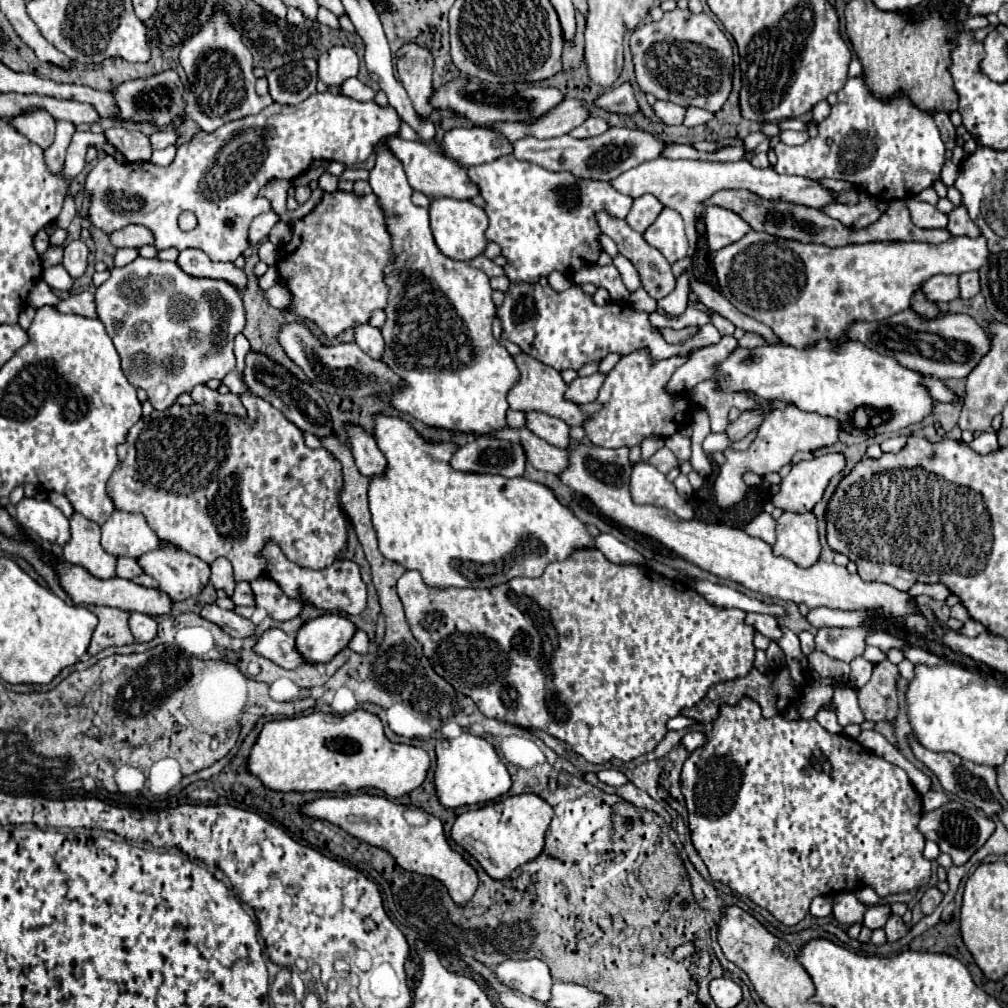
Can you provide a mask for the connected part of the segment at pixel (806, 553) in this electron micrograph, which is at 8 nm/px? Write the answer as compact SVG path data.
M812 511L782 515L778 519L774 553L800 567L812 567L822 553L816 515Z

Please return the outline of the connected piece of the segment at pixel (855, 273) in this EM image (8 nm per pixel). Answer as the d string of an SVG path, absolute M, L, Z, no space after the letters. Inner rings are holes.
M750 231L746 233L740 241L720 249L714 257L714 269L716 269L716 277L718 277L718 283L720 283L720 289L724 293L724 297L738 309L742 311L744 315L756 319L756 321L762 321L764 325L768 325L776 337L780 339L780 343L784 345L792 345L796 349L802 349L806 345L812 345L814 341L818 339L834 339L834 341L840 341L846 337L846 329L852 321L860 319L860 321L880 321L880 319L886 319L890 315L896 315L904 309L908 309L912 305L912 297L914 293L922 287L924 281L928 281L928 277L932 275L938 275L938 273L944 273L944 275L962 275L966 271L976 271L980 269L988 259L988 249L986 249L986 239L980 235L976 239L970 239L970 237L950 237L948 241L940 243L940 245L932 245L932 243L904 243L904 241L898 241L898 243L892 243L892 241L878 241L878 243L864 243L864 245L844 245L844 247L826 247L826 245L816 245L816 243L798 243L798 241L788 241L788 239L780 239L780 237L774 237L774 235L768 235L768 233L758 233L758 231Z

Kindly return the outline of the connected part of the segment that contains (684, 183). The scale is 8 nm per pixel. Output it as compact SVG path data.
M660 157L654 161L642 163L638 167L632 167L630 171L624 171L620 177L612 179L610 185L620 193L630 195L632 199L650 193L664 207L676 209L686 223L686 235L688 235L692 251L696 249L696 229L694 229L696 211L708 197L712 197L712 193L716 193L720 189L748 189L766 199L784 199L790 203L800 203L800 205L818 207L818 209L836 203L836 197L838 197L836 191L822 187L814 179L798 177L798 175L780 175L772 167L756 169L744 159L736 161L736 163L708 163L708 161L690 161L690 159L672 161L672 159Z

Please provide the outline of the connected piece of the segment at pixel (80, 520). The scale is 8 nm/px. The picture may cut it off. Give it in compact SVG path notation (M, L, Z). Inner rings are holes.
M84 515L70 517L72 539L64 545L64 561L88 569L94 577L116 577L116 557L100 545L100 525L88 521Z

